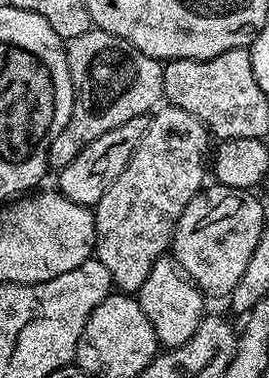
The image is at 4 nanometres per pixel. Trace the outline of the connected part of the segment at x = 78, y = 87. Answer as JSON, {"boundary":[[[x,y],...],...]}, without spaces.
{"boundary":[[[91,29],[79,37],[68,40],[65,52],[73,82],[73,112],[59,137],[49,150],[50,168],[65,167],[91,141],[111,133],[131,117],[149,115],[162,102],[162,64],[135,49],[127,40],[106,31]]]}

